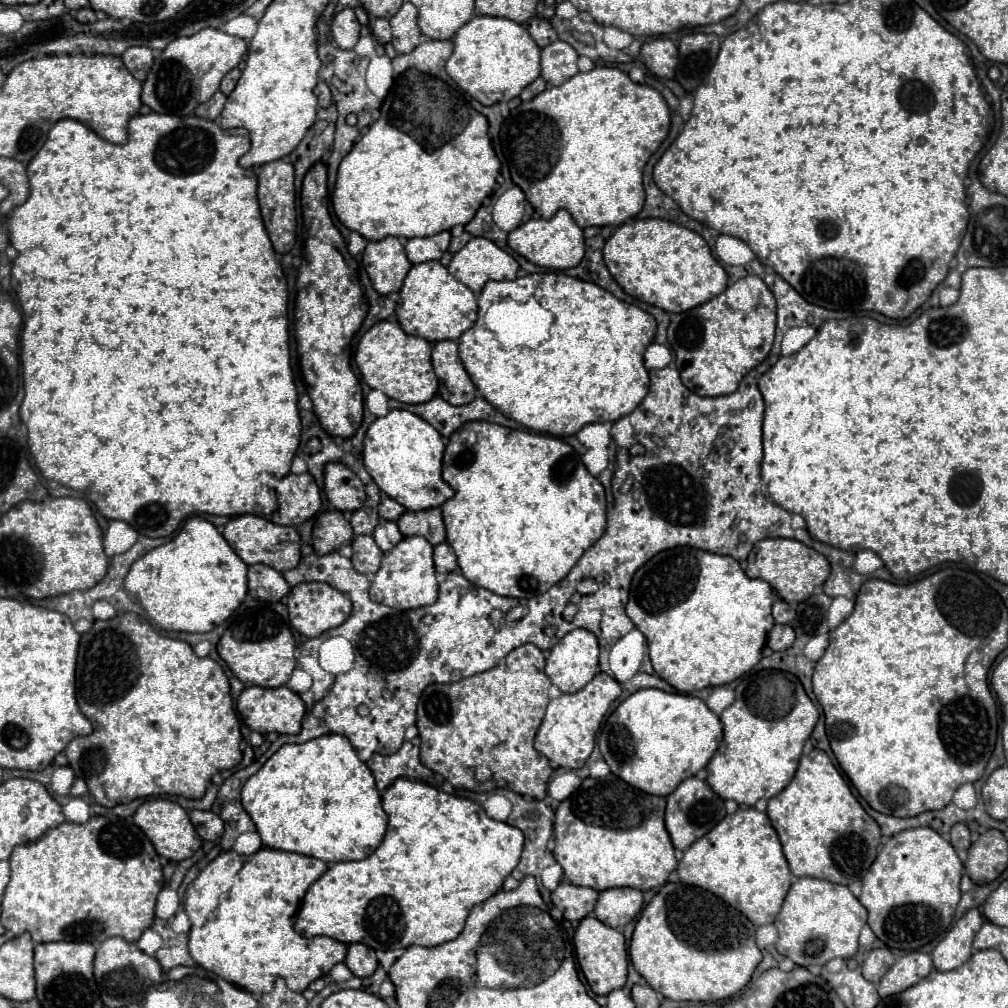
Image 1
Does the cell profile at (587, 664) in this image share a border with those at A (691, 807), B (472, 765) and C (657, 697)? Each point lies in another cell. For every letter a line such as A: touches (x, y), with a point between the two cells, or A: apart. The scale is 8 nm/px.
A: apart
B: touches (544, 670)
C: apart

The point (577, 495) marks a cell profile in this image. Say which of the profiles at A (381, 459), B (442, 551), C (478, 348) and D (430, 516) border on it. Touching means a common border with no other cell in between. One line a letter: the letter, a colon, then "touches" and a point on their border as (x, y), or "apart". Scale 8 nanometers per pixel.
A: touches (444, 479)
B: touches (454, 553)
C: touches (533, 430)
D: touches (444, 523)

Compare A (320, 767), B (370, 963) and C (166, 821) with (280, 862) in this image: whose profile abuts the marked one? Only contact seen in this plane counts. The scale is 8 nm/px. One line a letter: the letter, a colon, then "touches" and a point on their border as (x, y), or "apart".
A: touches (297, 852)
B: touches (346, 953)
C: apart

